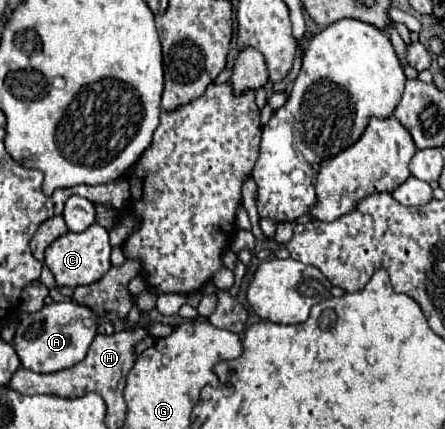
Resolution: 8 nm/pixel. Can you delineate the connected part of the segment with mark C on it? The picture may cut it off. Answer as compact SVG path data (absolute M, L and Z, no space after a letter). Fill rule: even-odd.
M93 223L87 231L83 233L65 233L59 239L55 239L47 249L45 249L45 265L51 269L55 281L59 287L79 287L79 285L91 285L99 281L111 267L109 261L111 245L109 245L109 233L105 227L99 223Z

